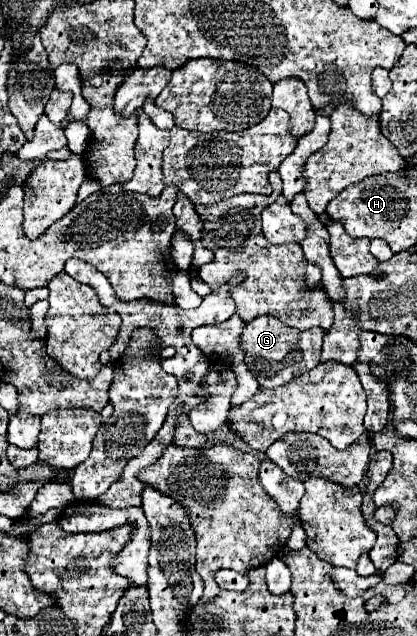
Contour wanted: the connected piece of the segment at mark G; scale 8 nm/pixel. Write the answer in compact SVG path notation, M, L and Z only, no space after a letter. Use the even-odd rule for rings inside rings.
M260 316L244 326L244 350L246 350L246 364L248 370L256 376L262 388L278 388L294 380L296 376L316 368L320 362L320 348L322 348L322 336L324 330L312 328L312 330L296 330L286 328L280 320L274 316Z

